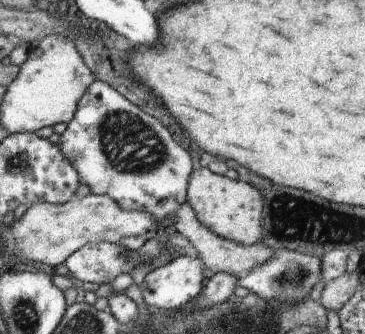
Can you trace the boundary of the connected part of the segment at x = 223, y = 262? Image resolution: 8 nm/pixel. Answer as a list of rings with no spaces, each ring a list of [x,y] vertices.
[[[185,202],[174,212],[174,228],[187,244],[187,249],[199,255],[204,268],[209,272],[223,271],[235,277],[241,277],[249,269],[256,269],[267,262],[274,254],[274,249],[265,243],[257,241],[252,245],[242,245],[232,240],[227,240],[209,232],[197,219],[190,206]]]

